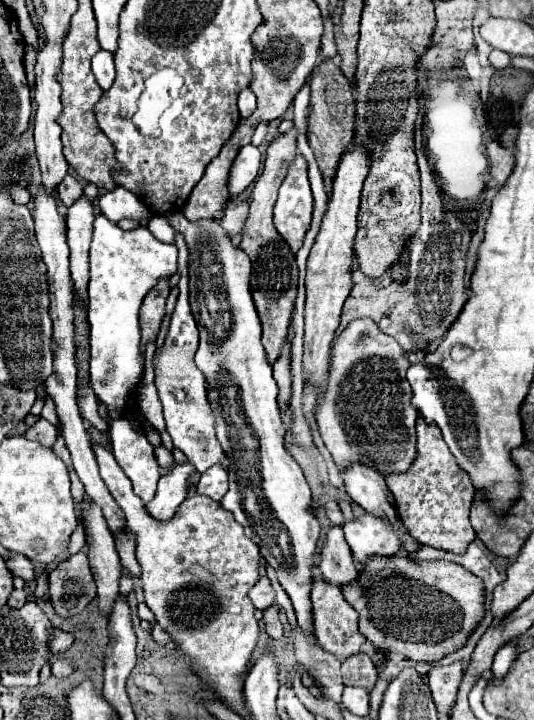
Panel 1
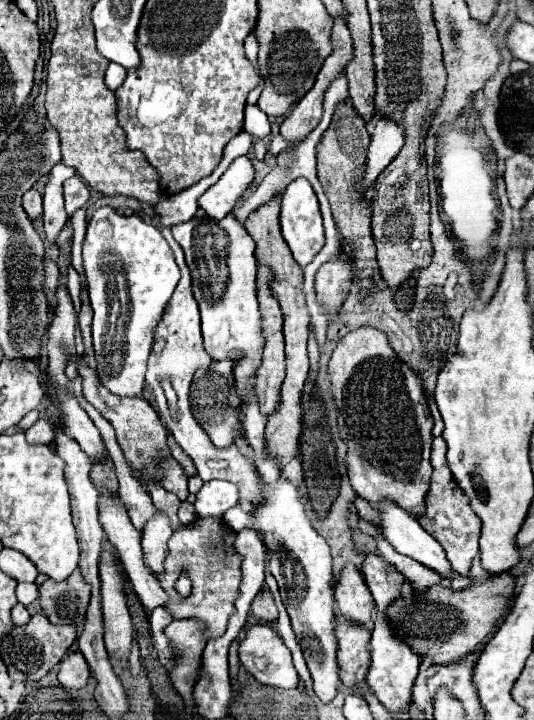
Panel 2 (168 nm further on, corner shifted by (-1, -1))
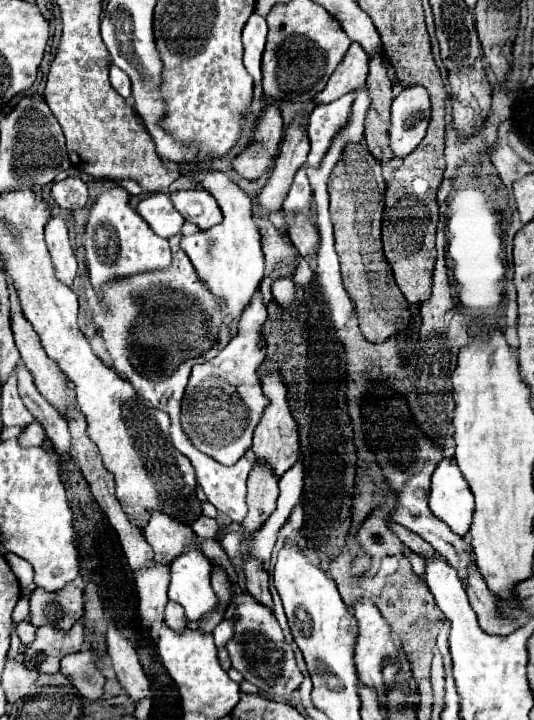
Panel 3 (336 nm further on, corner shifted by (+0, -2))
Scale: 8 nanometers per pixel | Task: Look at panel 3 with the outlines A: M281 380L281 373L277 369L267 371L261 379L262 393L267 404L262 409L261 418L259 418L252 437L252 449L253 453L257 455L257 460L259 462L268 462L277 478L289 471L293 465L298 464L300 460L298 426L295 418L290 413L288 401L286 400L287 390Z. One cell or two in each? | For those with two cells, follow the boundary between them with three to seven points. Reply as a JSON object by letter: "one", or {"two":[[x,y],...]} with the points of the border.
{"A":"one"}

